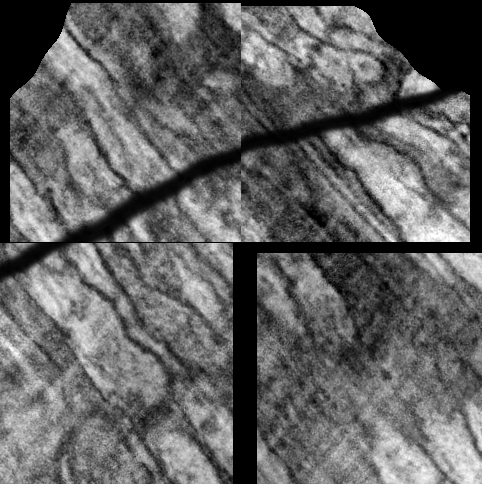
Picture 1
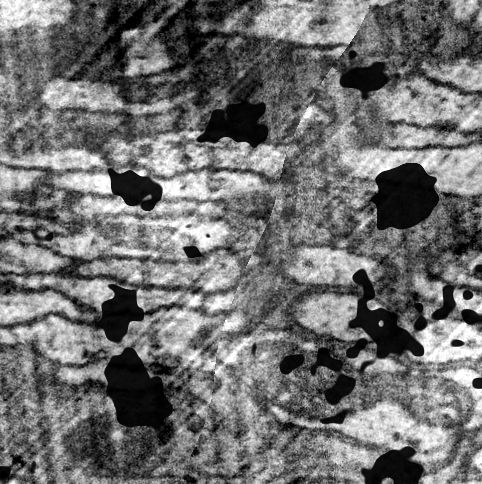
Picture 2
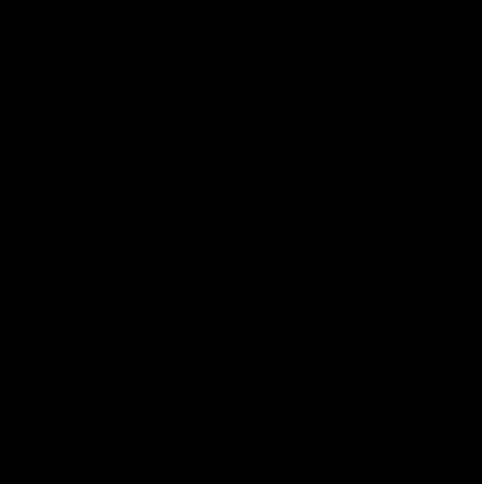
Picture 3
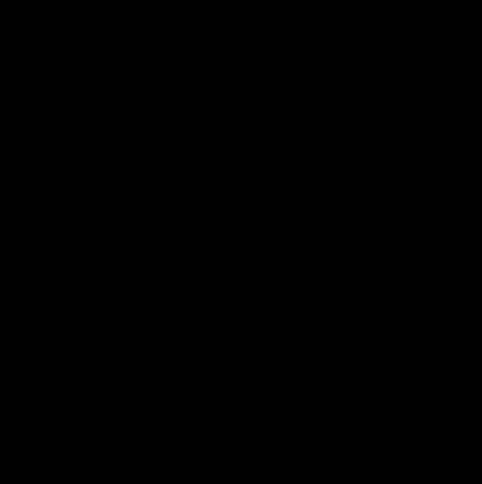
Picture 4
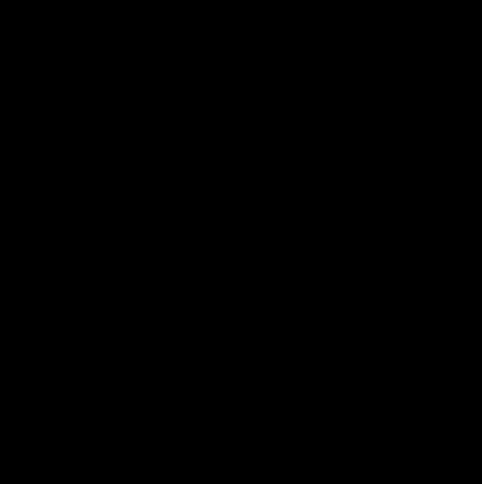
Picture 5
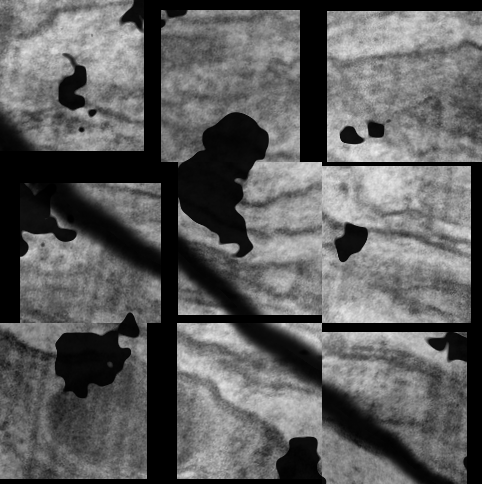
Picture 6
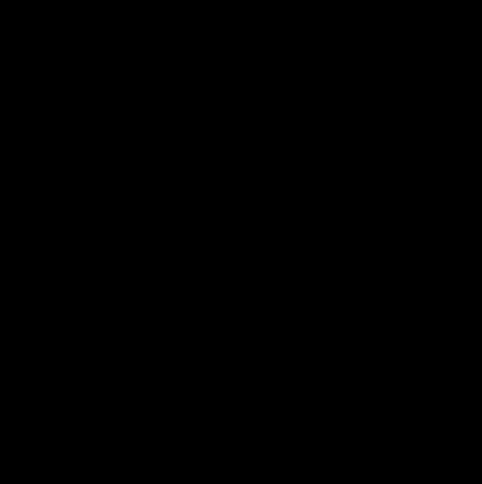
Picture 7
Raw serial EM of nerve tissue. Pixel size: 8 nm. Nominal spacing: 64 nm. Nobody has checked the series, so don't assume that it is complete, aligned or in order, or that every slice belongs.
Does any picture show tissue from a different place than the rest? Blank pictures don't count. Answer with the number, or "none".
none

